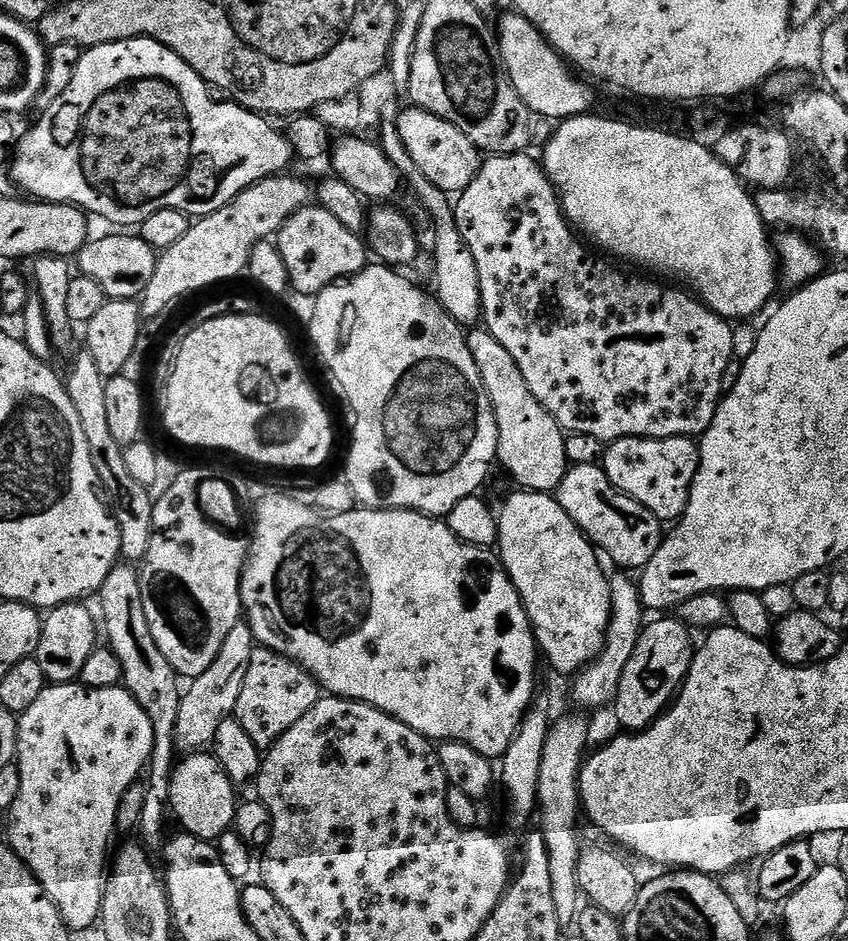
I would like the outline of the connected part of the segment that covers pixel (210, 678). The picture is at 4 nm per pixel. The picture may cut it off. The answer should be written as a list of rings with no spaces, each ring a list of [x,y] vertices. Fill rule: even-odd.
[[[247,622],[236,624],[234,630],[226,634],[226,642],[222,642],[218,658],[214,658],[214,662],[210,662],[206,671],[189,683],[192,684],[189,688],[187,685],[183,689],[176,726],[176,746],[181,753],[195,754],[207,749],[215,741],[220,723],[229,719],[236,711],[238,694],[242,694],[242,682],[246,678],[250,658],[257,647],[254,634]]]

